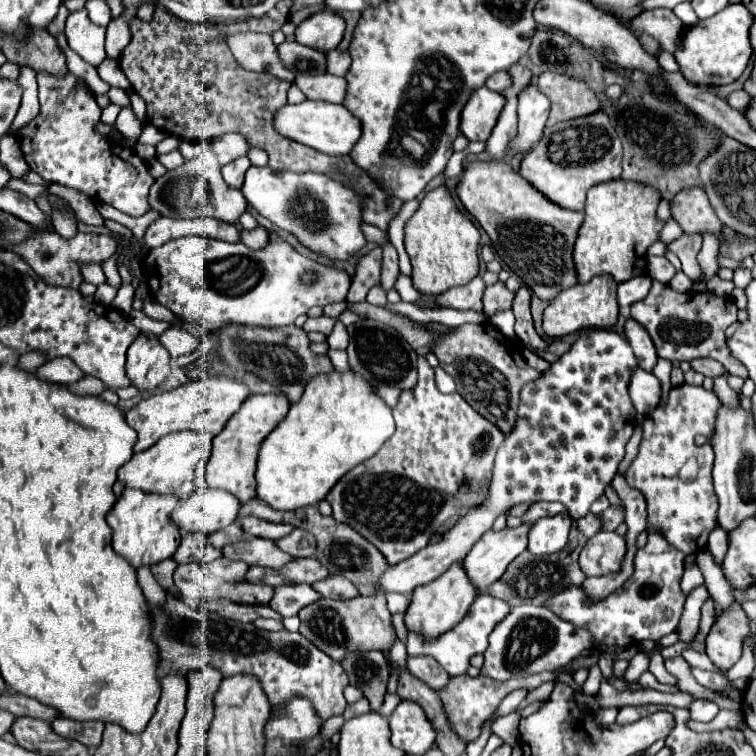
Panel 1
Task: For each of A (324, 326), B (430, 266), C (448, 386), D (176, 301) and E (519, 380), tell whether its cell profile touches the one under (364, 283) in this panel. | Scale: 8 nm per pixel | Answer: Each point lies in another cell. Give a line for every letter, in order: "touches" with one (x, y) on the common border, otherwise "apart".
A: apart
B: apart
C: apart
D: touches (348, 289)
E: touches (355, 302)

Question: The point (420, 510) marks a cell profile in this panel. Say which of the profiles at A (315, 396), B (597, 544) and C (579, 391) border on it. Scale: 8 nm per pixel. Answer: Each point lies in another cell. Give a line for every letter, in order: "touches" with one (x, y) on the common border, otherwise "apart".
A: touches (371, 456)
B: apart
C: touches (487, 492)

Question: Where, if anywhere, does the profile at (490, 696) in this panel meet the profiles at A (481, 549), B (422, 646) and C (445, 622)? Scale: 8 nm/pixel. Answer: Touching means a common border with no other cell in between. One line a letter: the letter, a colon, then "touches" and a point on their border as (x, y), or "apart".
A: apart
B: touches (457, 675)
C: apart

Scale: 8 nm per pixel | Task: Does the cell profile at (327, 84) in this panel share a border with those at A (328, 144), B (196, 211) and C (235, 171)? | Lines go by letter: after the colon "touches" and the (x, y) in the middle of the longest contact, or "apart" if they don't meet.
A: touches (324, 100)
B: apart
C: apart

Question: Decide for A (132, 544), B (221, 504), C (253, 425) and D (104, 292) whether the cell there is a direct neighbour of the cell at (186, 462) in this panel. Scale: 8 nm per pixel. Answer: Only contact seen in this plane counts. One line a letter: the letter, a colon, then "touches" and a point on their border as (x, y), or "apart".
A: touches (153, 492)
B: touches (191, 492)
C: touches (208, 461)
D: apart

